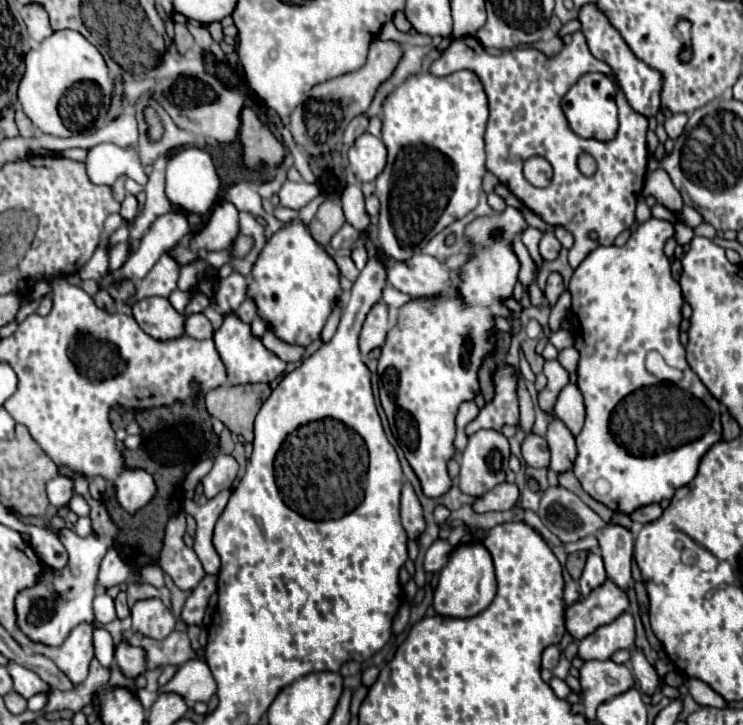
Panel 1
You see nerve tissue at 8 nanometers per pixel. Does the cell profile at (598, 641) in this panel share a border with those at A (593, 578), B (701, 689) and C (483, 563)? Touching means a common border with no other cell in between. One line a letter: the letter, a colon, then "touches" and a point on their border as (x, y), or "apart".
A: apart
B: apart
C: apart

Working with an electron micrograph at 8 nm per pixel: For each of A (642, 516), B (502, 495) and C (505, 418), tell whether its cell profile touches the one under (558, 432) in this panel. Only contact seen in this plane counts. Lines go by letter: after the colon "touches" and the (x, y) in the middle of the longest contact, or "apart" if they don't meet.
A: apart
B: apart
C: apart

